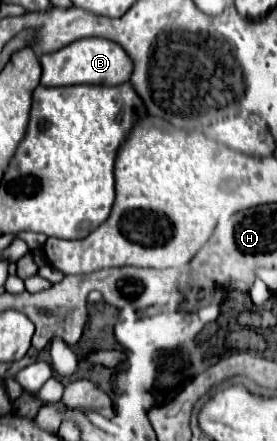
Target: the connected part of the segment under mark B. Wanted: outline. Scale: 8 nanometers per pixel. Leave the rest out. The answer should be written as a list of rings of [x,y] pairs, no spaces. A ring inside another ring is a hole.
[[[83,38],[77,40],[57,52],[41,56],[41,84],[43,86],[71,86],[71,84],[105,84],[105,86],[119,86],[129,80],[133,62],[127,52],[103,38]]]

